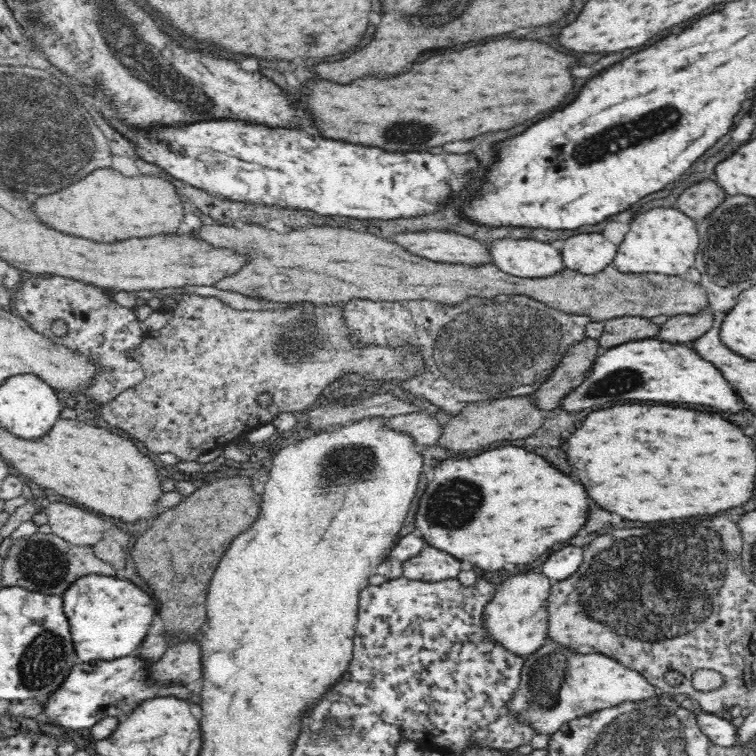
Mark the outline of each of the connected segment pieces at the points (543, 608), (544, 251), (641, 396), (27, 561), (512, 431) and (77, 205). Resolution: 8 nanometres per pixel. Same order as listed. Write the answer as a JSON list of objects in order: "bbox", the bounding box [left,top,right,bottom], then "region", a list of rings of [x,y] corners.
[{"bbox":[486,572,552,657],"region":[[[543,572],[516,574],[504,580],[498,586],[493,601],[486,608],[488,625],[495,640],[502,641],[508,648],[523,653],[525,657],[540,648],[549,638],[551,588],[552,580],[544,576]]]},{"bbox":[493,238,566,278],"region":[[[496,238],[493,244],[495,264],[516,277],[550,278],[566,268],[562,252],[552,248],[551,242]]]},{"bbox":[563,338,746,414],"region":[[[646,338],[636,342],[626,342],[616,348],[612,347],[596,359],[593,368],[587,379],[568,395],[568,400],[563,400],[564,406],[570,410],[582,410],[582,408],[608,408],[608,404],[626,404],[626,400],[654,400],[654,402],[686,402],[686,404],[704,404],[718,408],[728,414],[738,414],[746,408],[742,402],[742,396],[738,390],[722,376],[722,372],[712,364],[700,358],[700,354],[684,344],[672,344],[666,340]]]},{"bbox":[1,532,114,596],"region":[[[36,532],[31,536],[21,537],[7,555],[1,573],[3,586],[20,586],[30,591],[60,596],[74,580],[88,574],[114,576],[113,566],[99,560],[92,547],[74,546],[54,533]]]},{"bbox":[438,394,546,452],"region":[[[534,394],[484,400],[470,403],[463,409],[447,423],[438,445],[458,452],[478,450],[492,442],[526,438],[546,422],[546,416],[539,407],[538,400],[535,400]]]},{"bbox":[33,168,186,240],"region":[[[96,168],[94,172],[86,174],[82,180],[73,181],[56,192],[40,195],[33,204],[35,215],[52,228],[73,234],[84,236],[90,240],[124,240],[128,236],[144,238],[144,236],[158,236],[158,234],[174,234],[184,220],[186,211],[180,200],[178,188],[158,176],[152,174],[140,174],[140,176],[122,176],[120,172],[110,168]]]}]

